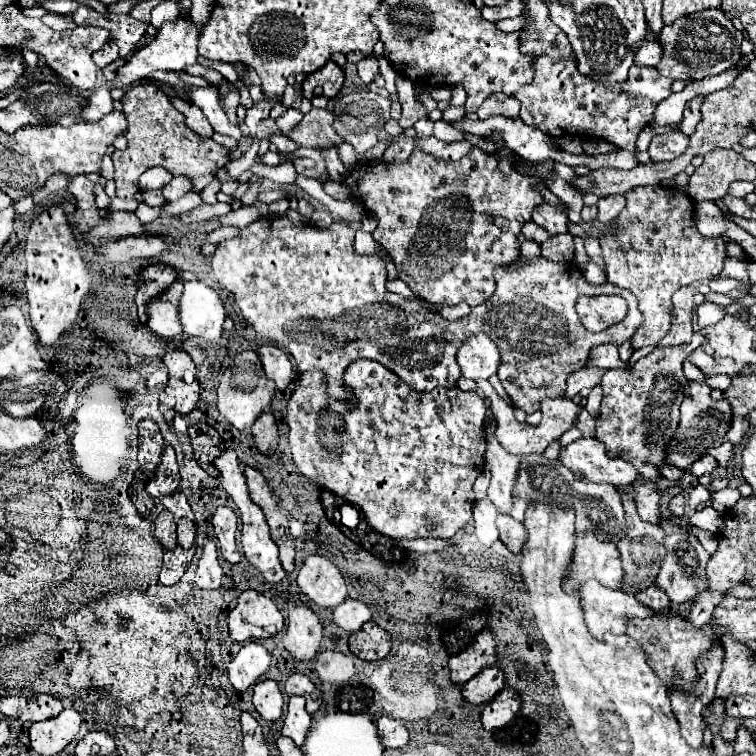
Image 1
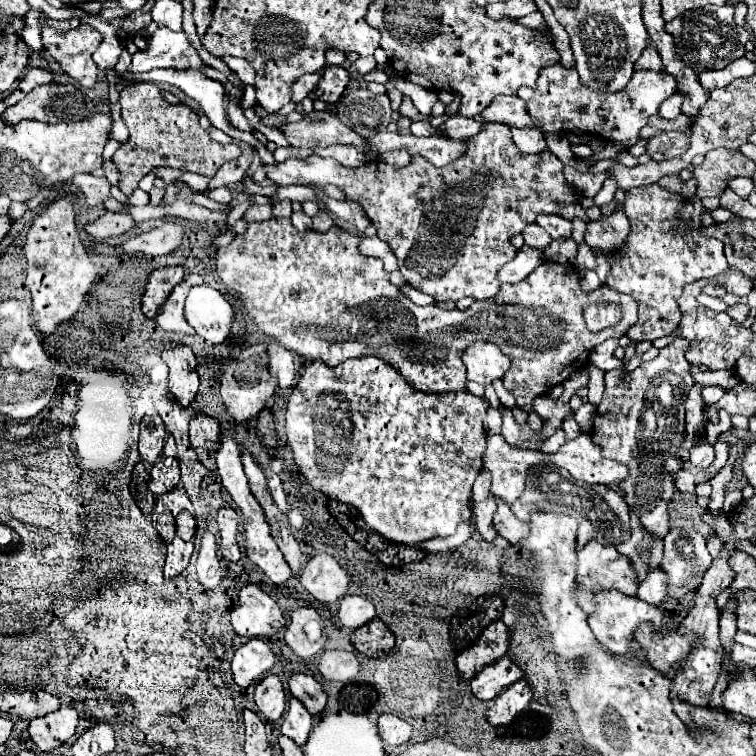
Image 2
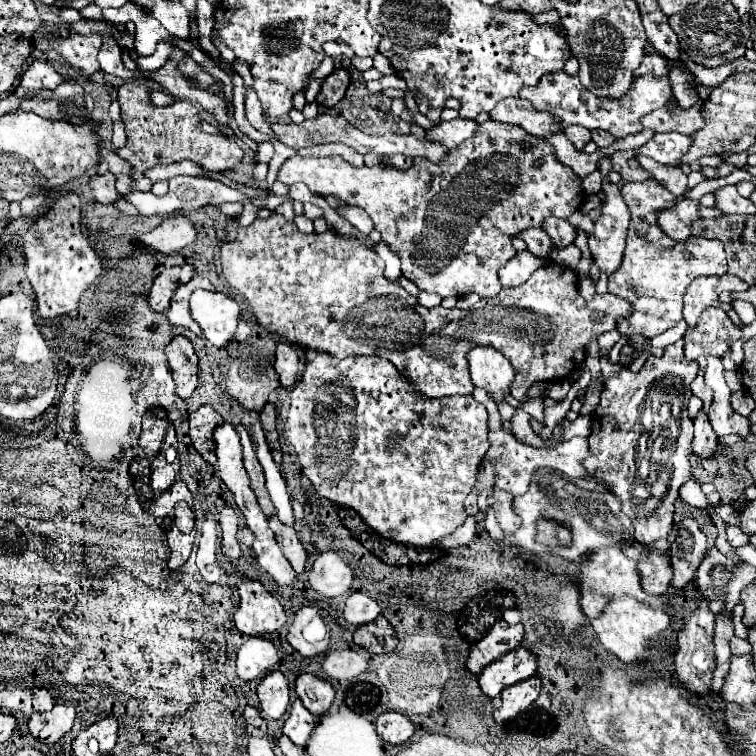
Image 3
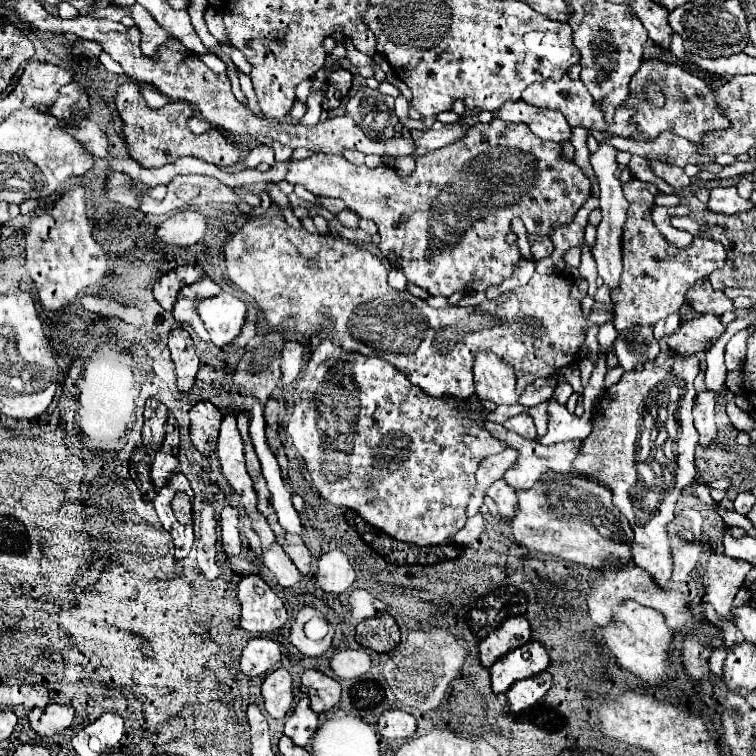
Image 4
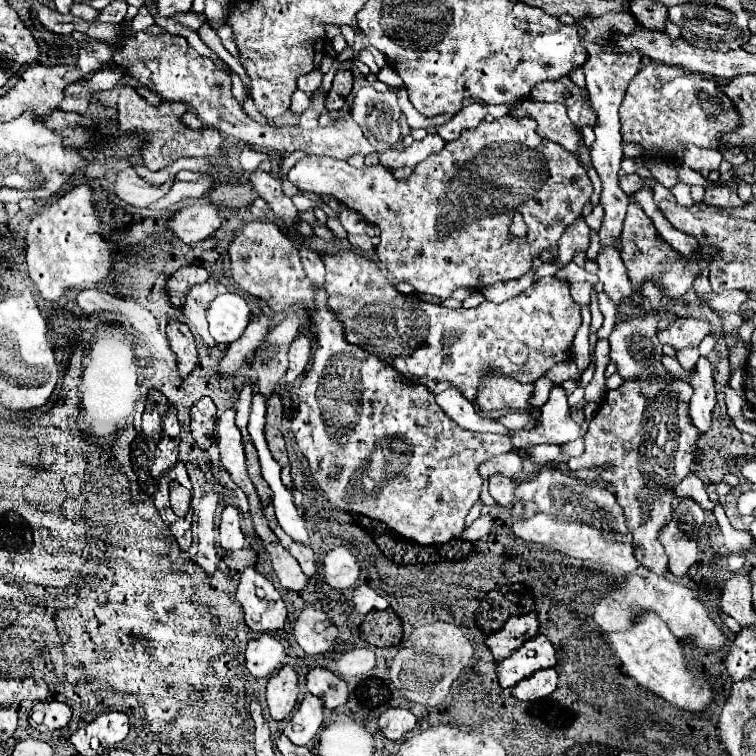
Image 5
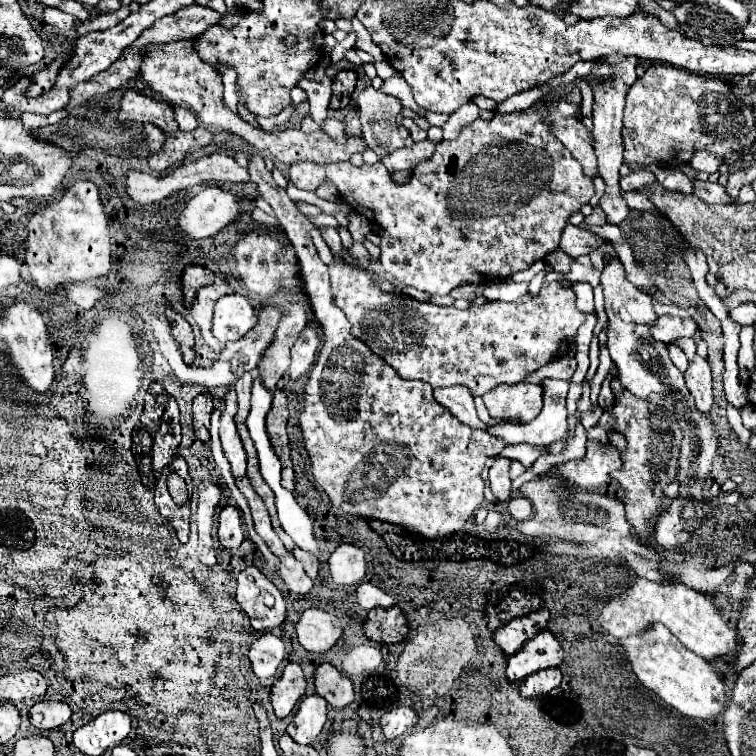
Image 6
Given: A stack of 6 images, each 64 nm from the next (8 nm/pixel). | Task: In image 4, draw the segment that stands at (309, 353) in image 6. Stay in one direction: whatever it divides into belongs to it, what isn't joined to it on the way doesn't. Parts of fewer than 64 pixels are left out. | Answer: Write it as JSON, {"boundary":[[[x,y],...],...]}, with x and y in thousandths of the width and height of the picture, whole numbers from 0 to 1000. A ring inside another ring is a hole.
{"boundary":[[[378,452],[373,460],[373,479],[370,479],[376,508],[386,508],[394,500],[399,476],[402,476],[399,458],[394,452]]]}

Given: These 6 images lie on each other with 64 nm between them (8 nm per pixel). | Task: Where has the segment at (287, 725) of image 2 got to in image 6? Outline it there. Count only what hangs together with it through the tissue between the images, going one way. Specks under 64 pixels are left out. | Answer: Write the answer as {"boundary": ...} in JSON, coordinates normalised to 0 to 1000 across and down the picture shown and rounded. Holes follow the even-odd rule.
{"boundary":[[[418,918],[405,921],[397,929],[392,947],[381,958],[378,971],[394,984],[413,984],[434,952],[431,942],[434,942],[434,929],[429,923]]]}

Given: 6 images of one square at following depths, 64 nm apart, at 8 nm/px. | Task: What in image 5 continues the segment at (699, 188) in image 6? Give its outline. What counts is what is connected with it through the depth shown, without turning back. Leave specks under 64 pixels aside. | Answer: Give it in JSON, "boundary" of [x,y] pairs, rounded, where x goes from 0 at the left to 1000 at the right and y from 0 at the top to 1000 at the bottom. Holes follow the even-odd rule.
{"boundary":[[[944,246],[944,249],[934,249],[931,257],[931,270],[952,275],[952,278],[968,278],[976,272],[984,272],[984,267],[976,262],[971,249],[960,249],[960,246]]]}

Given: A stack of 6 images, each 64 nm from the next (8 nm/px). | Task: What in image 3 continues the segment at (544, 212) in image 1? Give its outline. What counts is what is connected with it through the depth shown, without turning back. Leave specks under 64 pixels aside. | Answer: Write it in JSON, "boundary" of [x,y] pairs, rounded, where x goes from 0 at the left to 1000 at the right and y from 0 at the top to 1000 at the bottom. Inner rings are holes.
{"boundary":[[[728,286],[725,291],[717,294],[717,302],[725,307],[725,312],[730,315],[733,325],[751,325],[759,320],[759,312],[762,312],[762,302],[751,294],[751,291],[743,291],[743,288],[735,288],[735,286]]]}

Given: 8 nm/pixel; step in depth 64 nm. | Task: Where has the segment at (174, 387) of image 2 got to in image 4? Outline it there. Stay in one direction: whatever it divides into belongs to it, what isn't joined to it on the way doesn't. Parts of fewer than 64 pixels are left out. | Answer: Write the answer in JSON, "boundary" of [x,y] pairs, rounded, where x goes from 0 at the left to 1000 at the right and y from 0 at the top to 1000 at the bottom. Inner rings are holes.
{"boundary":[[[228,437],[222,444],[222,463],[233,484],[233,511],[238,519],[251,519],[257,511],[257,492],[262,492],[262,471],[257,452],[246,437]]]}

